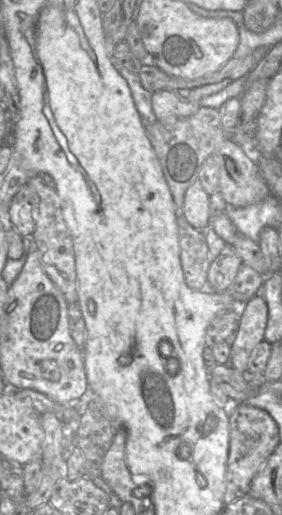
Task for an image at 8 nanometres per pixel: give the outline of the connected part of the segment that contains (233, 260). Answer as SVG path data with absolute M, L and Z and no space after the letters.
M226 245L217 258L211 262L207 282L201 291L212 293L227 291L242 265L243 262L235 249Z

